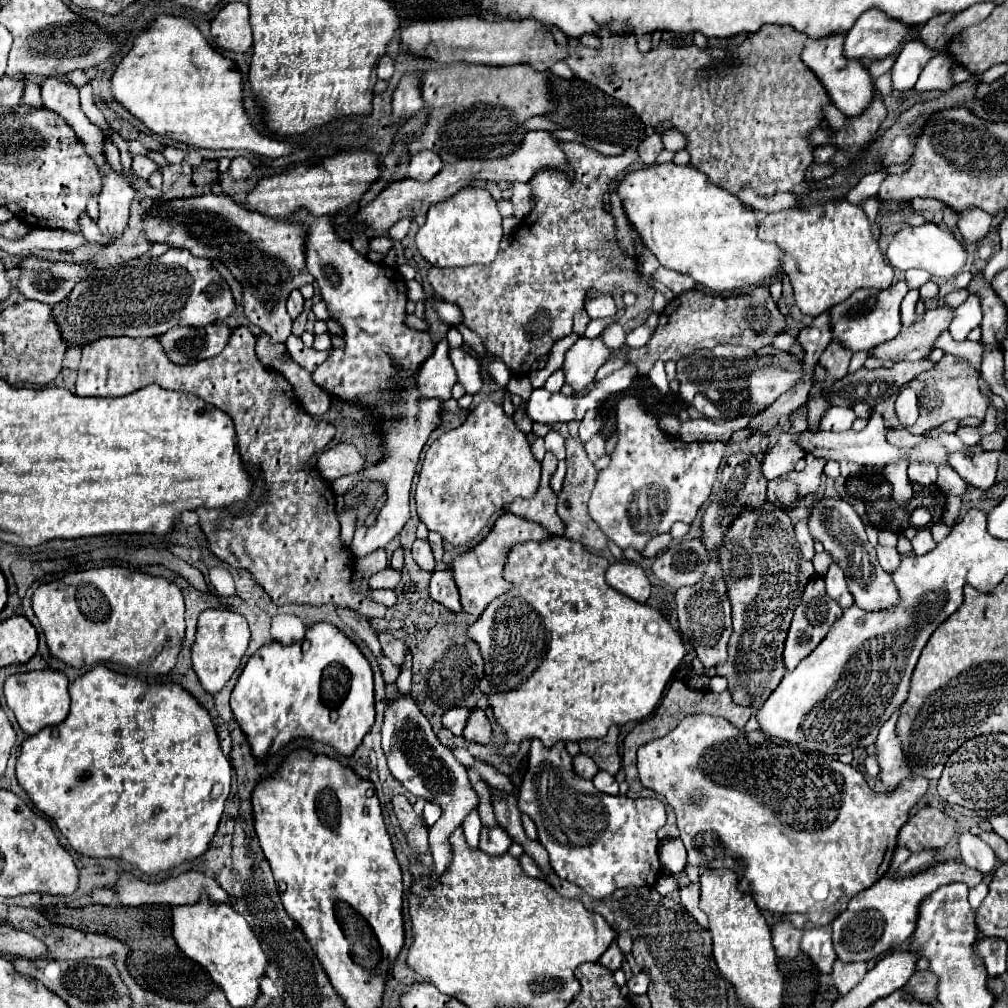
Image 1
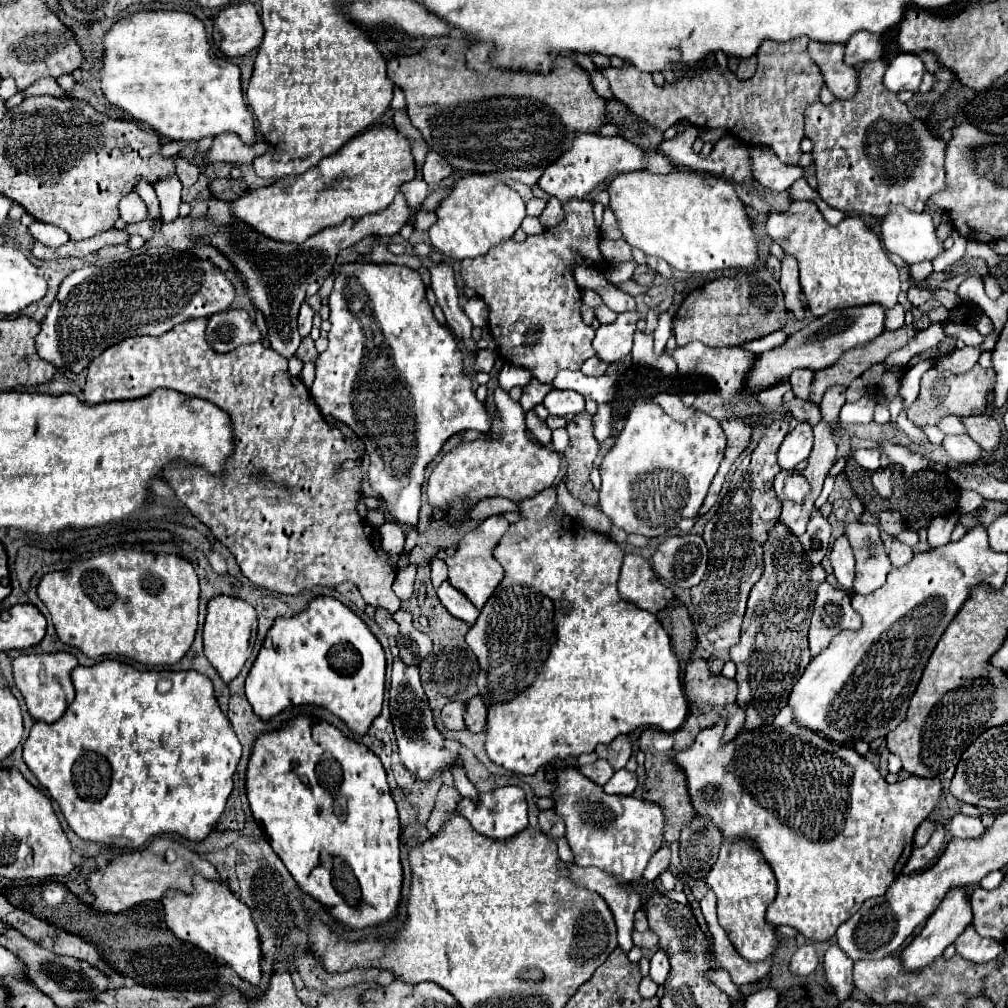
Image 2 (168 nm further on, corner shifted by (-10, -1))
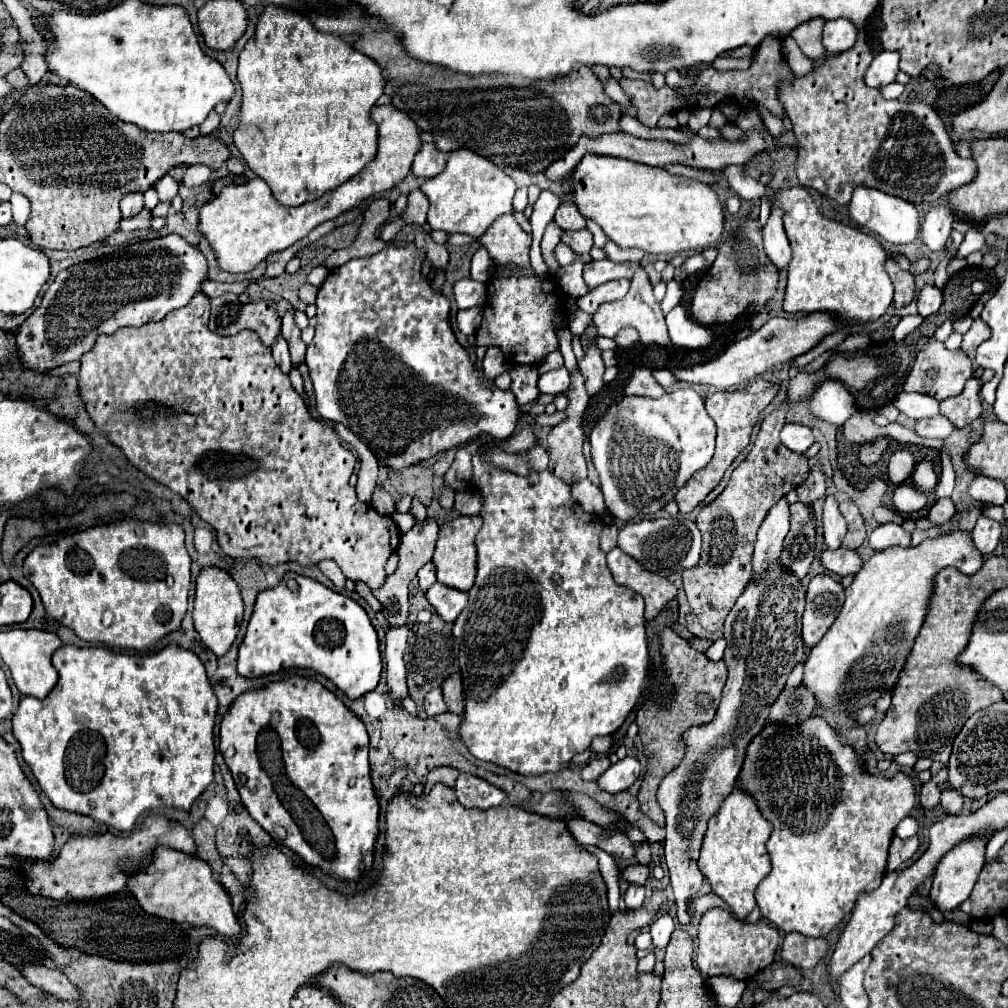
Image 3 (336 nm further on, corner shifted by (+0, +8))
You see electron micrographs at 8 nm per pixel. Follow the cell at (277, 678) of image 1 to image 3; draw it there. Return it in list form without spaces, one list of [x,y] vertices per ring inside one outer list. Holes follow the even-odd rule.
[[[287,571],[277,587],[257,595],[237,659],[237,669],[243,677],[271,675],[281,671],[281,665],[285,669],[313,669],[331,679],[351,699],[373,691],[383,669],[379,637],[365,609],[319,581],[293,571]]]

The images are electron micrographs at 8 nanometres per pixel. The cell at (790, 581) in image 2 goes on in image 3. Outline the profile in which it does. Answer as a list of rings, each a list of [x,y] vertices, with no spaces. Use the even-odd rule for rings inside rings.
[[[775,563],[775,573],[769,571],[761,585],[747,585],[745,593],[737,599],[725,619],[727,649],[723,661],[729,673],[719,709],[711,723],[685,731],[687,753],[681,765],[659,785],[657,801],[665,811],[667,829],[667,837],[663,841],[665,859],[677,905],[677,919],[681,925],[691,923],[687,905],[703,885],[703,873],[697,867],[697,859],[707,831],[707,821],[731,793],[737,773],[745,761],[745,745],[749,745],[749,741],[753,741],[753,737],[763,729],[771,703],[777,699],[789,673],[803,655],[803,605],[803,585],[795,575],[783,571],[779,563]]]

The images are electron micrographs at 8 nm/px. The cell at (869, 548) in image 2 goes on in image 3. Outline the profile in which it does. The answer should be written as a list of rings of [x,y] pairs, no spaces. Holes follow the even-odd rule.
[[[839,547],[835,551],[823,551],[821,553],[821,565],[829,571],[829,573],[835,573],[835,575],[855,575],[859,573],[863,561],[861,557],[857,555],[857,551],[853,549],[845,549],[845,547]]]

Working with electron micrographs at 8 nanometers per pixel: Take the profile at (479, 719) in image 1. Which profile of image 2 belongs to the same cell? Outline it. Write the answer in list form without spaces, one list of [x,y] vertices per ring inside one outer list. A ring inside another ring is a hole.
[[[475,696],[467,702],[465,724],[467,724],[467,730],[471,730],[475,734],[485,732],[485,728],[487,728],[487,704],[483,702],[481,696]]]

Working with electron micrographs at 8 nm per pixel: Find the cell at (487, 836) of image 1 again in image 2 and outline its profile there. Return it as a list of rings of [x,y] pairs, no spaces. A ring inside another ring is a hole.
[[[503,786],[493,792],[479,794],[479,798],[481,798],[479,804],[475,804],[469,798],[463,798],[455,806],[459,810],[459,814],[463,814],[479,834],[487,836],[491,840],[509,840],[527,828],[527,802],[525,802],[525,794],[519,786]]]

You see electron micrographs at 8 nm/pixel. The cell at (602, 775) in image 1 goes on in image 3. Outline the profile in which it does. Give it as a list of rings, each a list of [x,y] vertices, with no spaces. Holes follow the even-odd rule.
[[[625,757],[619,763],[611,765],[599,779],[599,787],[607,793],[621,793],[627,791],[639,777],[639,761],[635,757]]]

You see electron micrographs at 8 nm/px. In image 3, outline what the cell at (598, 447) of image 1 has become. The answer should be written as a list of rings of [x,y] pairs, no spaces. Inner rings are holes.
[[[587,343],[585,355],[577,363],[579,363],[579,369],[585,377],[587,393],[589,393],[589,397],[593,397],[603,387],[605,365],[603,365],[603,359],[601,359],[601,349],[595,343]]]

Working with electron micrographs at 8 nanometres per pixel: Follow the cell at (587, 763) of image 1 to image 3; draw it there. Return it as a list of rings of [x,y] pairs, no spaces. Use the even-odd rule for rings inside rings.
[[[595,757],[595,759],[591,759],[591,761],[583,767],[581,777],[583,777],[585,781],[597,781],[597,777],[601,777],[601,775],[609,769],[609,765],[611,765],[609,757]]]

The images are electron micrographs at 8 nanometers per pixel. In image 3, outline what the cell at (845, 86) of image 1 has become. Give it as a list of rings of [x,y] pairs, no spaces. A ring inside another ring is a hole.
[[[817,17],[817,21],[805,21],[805,25],[799,25],[797,29],[793,29],[791,37],[797,41],[799,49],[813,59],[815,63],[821,63],[825,59],[825,49],[821,47],[821,33],[823,33],[823,23],[821,17]]]

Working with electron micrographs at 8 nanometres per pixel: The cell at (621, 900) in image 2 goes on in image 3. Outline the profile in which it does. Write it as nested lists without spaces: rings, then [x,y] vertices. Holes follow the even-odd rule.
[[[635,863],[635,865],[629,865],[621,871],[623,879],[627,883],[637,883],[637,885],[645,885],[647,877],[651,875],[651,867],[649,865],[641,865],[641,863]]]

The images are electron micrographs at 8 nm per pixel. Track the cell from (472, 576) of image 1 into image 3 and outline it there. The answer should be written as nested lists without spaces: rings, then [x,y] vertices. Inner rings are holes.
[[[459,515],[451,521],[445,521],[439,527],[439,537],[435,543],[435,553],[433,553],[433,565],[437,569],[437,581],[459,589],[459,591],[469,591],[475,583],[475,573],[477,573],[477,553],[475,553],[475,535],[481,529],[483,521],[479,515],[467,517]]]

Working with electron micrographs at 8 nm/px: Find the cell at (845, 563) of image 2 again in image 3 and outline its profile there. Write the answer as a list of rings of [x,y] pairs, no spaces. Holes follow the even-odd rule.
[[[827,495],[825,505],[823,505],[823,535],[825,535],[827,549],[833,551],[841,547],[845,533],[847,533],[847,523],[839,511],[837,499],[833,495]]]

